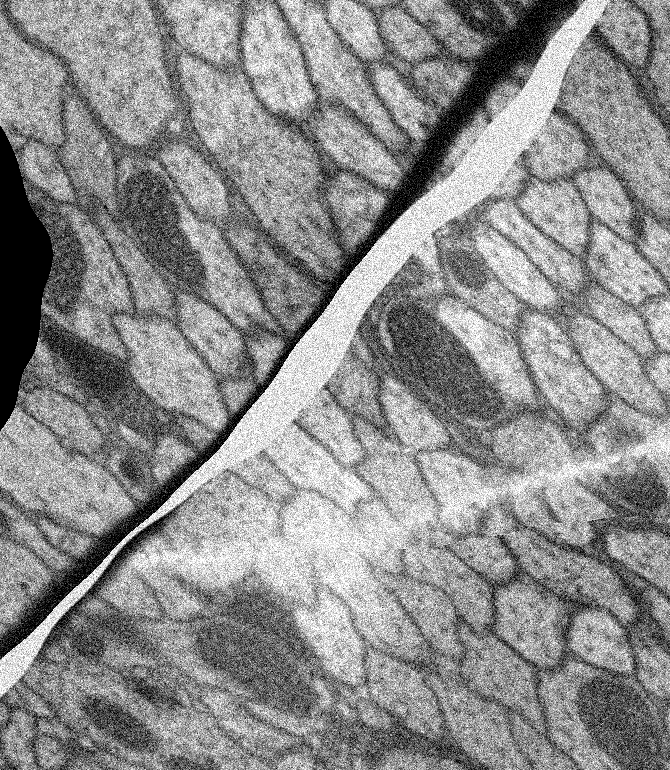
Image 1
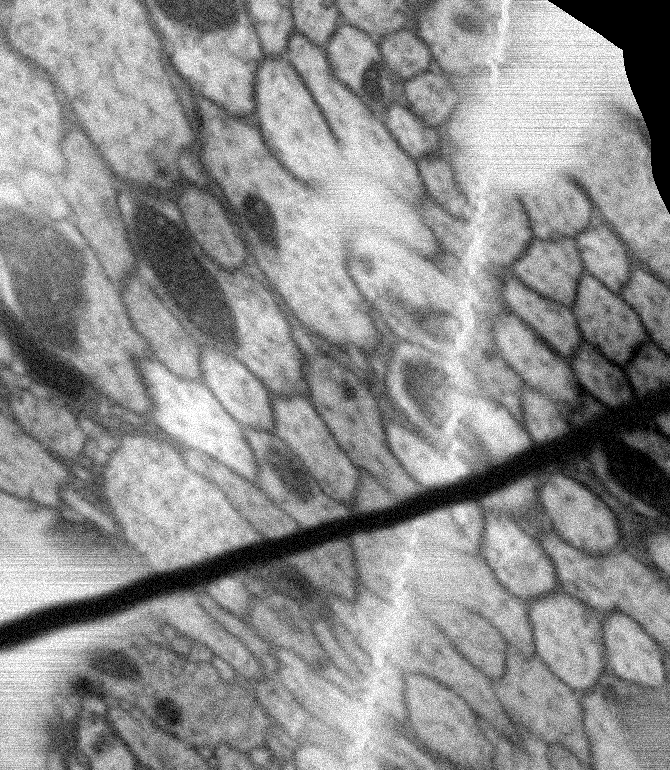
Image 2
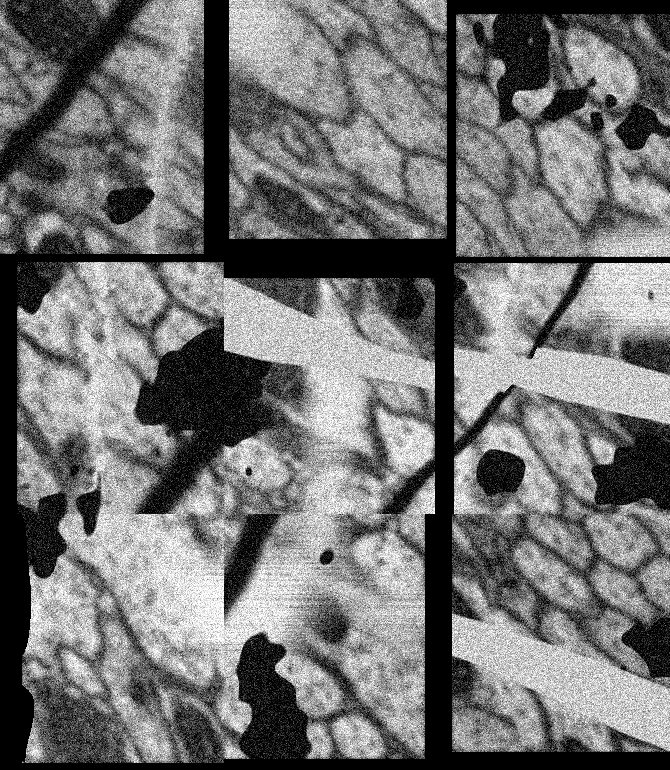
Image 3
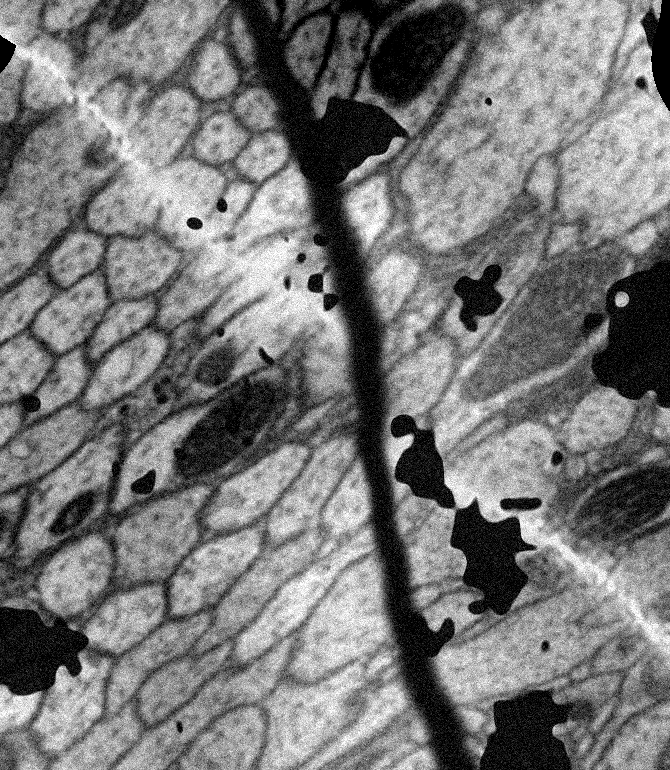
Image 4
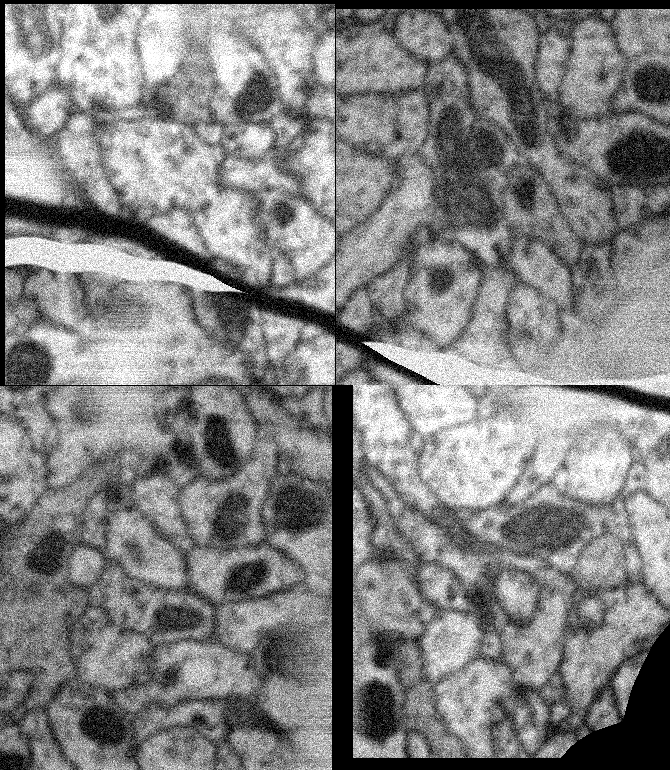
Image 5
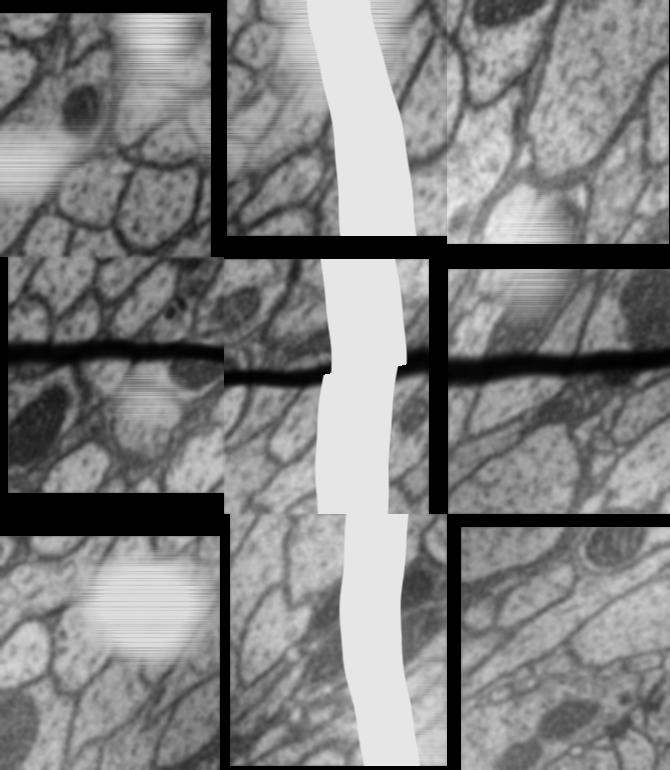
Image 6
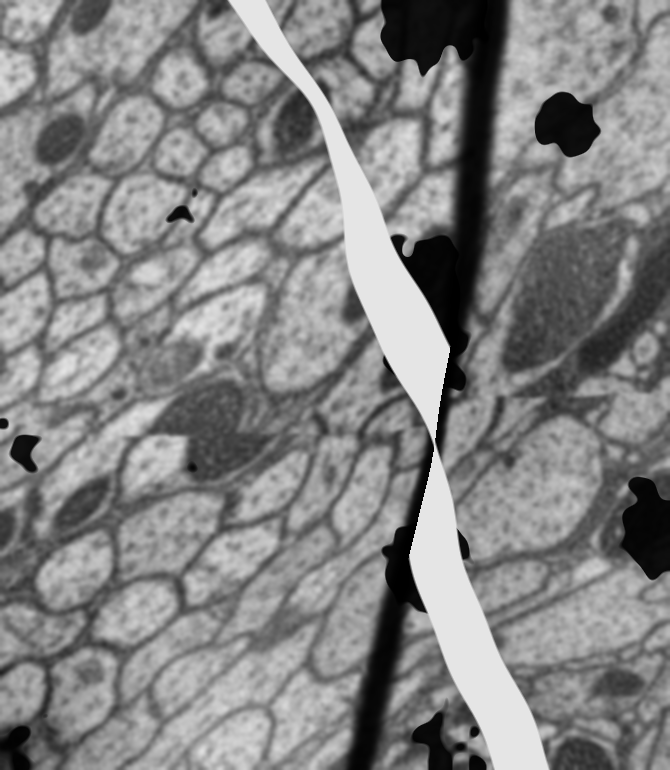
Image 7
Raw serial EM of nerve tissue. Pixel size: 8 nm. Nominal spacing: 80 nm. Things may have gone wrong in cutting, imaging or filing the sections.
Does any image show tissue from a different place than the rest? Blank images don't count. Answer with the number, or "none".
5

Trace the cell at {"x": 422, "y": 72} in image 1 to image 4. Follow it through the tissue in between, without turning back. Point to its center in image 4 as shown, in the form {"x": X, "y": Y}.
{"x": 259, "y": 107}

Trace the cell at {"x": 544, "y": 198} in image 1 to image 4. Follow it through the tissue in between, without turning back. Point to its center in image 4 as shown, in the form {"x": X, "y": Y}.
{"x": 135, "y": 269}

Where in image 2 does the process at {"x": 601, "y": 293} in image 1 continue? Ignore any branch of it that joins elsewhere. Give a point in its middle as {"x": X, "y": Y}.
{"x": 595, "y": 374}

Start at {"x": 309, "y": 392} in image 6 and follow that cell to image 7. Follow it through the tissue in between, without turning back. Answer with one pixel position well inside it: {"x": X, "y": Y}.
{"x": 359, "y": 502}

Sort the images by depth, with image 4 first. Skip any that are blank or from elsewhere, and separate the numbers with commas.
4, 7, 3, 2, 6, 1

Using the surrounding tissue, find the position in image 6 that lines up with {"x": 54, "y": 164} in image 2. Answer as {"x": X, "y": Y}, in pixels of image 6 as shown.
{"x": 642, "y": 171}

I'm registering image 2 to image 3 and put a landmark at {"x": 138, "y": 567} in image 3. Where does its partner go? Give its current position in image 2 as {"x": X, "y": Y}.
{"x": 110, "y": 96}

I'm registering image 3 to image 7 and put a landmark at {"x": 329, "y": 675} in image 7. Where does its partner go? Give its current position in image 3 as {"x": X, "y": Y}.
{"x": 353, "y": 136}

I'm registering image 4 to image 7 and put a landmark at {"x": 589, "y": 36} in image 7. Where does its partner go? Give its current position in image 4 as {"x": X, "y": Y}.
{"x": 587, "y": 46}

